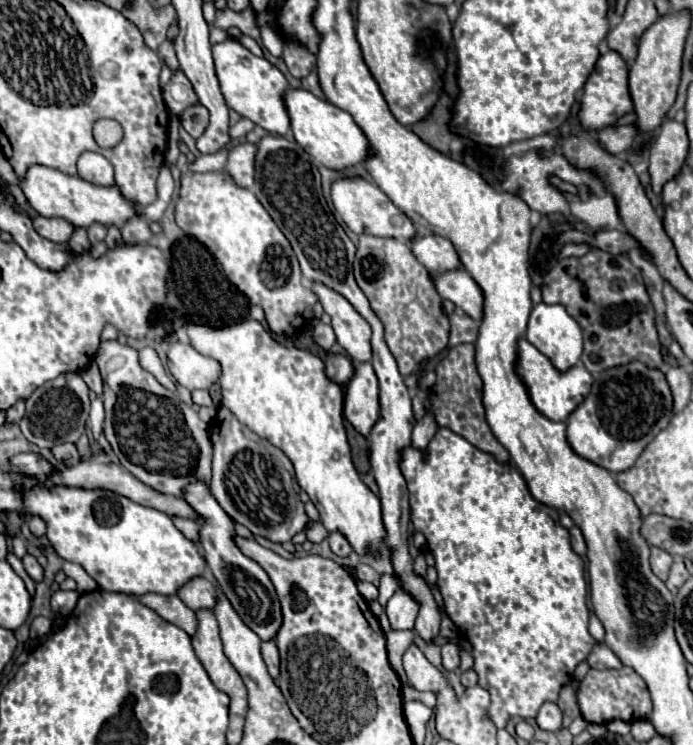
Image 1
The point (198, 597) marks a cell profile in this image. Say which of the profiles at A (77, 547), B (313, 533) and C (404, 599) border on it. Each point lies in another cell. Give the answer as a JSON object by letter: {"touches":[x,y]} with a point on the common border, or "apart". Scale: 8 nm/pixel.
{"A":{"touches":[188,580]},"B":"apart","C":"apart"}

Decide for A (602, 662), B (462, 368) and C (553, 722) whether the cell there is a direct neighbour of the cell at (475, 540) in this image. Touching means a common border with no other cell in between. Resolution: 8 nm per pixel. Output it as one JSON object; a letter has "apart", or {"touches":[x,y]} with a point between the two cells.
{"A":{"touches":[590,651]},"B":{"touches":[474,445]},"C":{"touches":[542,704]}}

